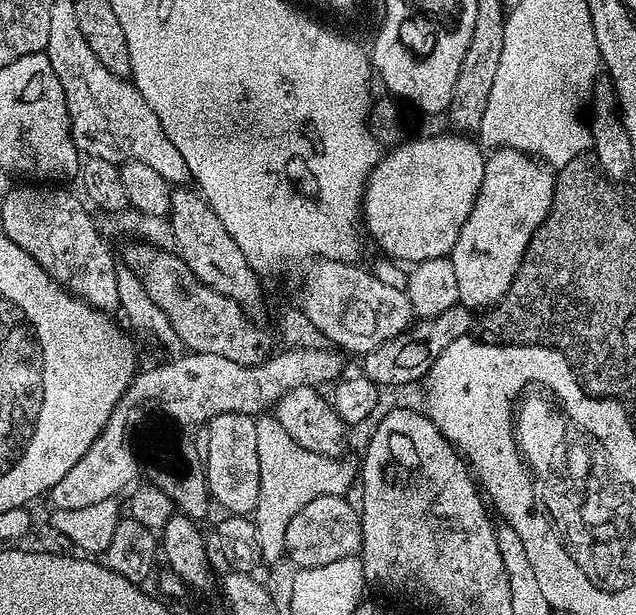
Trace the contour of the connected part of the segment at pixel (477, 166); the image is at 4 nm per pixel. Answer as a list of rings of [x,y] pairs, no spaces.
[[[451,132],[455,134],[431,134],[428,138],[415,138],[412,142],[407,140],[400,141],[399,145],[388,149],[383,159],[374,163],[373,169],[370,171],[369,177],[365,182],[365,198],[367,194],[367,226],[371,229],[371,234],[375,237],[375,242],[388,254],[391,258],[400,258],[406,264],[414,264],[424,262],[425,260],[433,260],[434,258],[447,258],[450,255],[451,248],[457,236],[461,232],[461,224],[467,213],[471,211],[473,200],[477,196],[477,192],[481,186],[481,180],[485,176],[485,154],[479,151],[480,145],[474,137],[462,138],[462,133]]]

